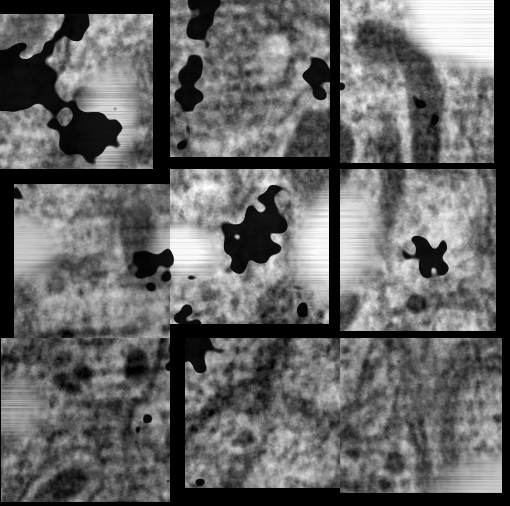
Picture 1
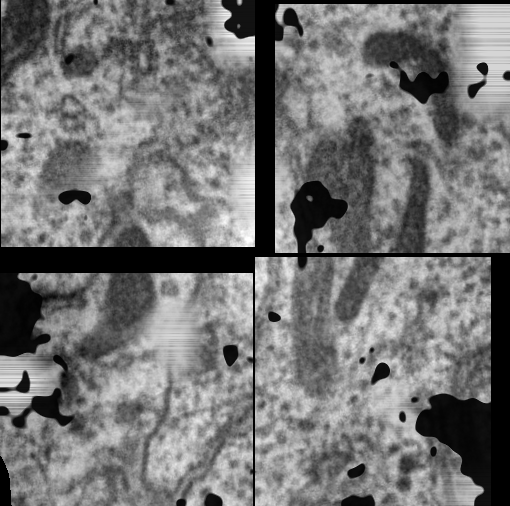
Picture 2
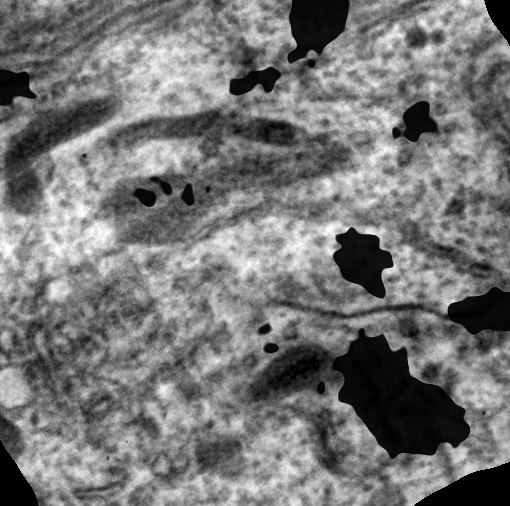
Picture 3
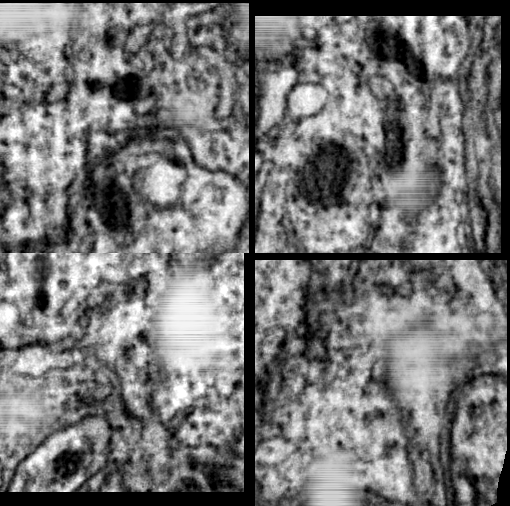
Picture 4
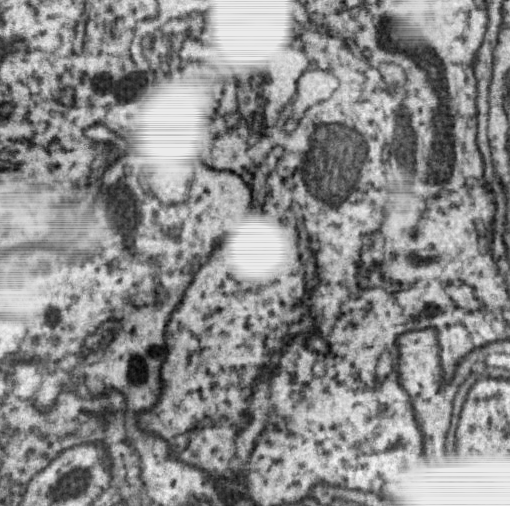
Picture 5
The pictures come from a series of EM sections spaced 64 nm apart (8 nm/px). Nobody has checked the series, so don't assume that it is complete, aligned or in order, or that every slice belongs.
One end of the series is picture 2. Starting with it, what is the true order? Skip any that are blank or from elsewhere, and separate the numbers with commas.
2, 3, 1, 5, 4

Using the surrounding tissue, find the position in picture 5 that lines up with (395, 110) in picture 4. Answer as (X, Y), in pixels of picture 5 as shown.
(404, 95)

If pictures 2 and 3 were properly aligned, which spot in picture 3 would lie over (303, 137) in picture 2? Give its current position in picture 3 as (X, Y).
(132, 254)

